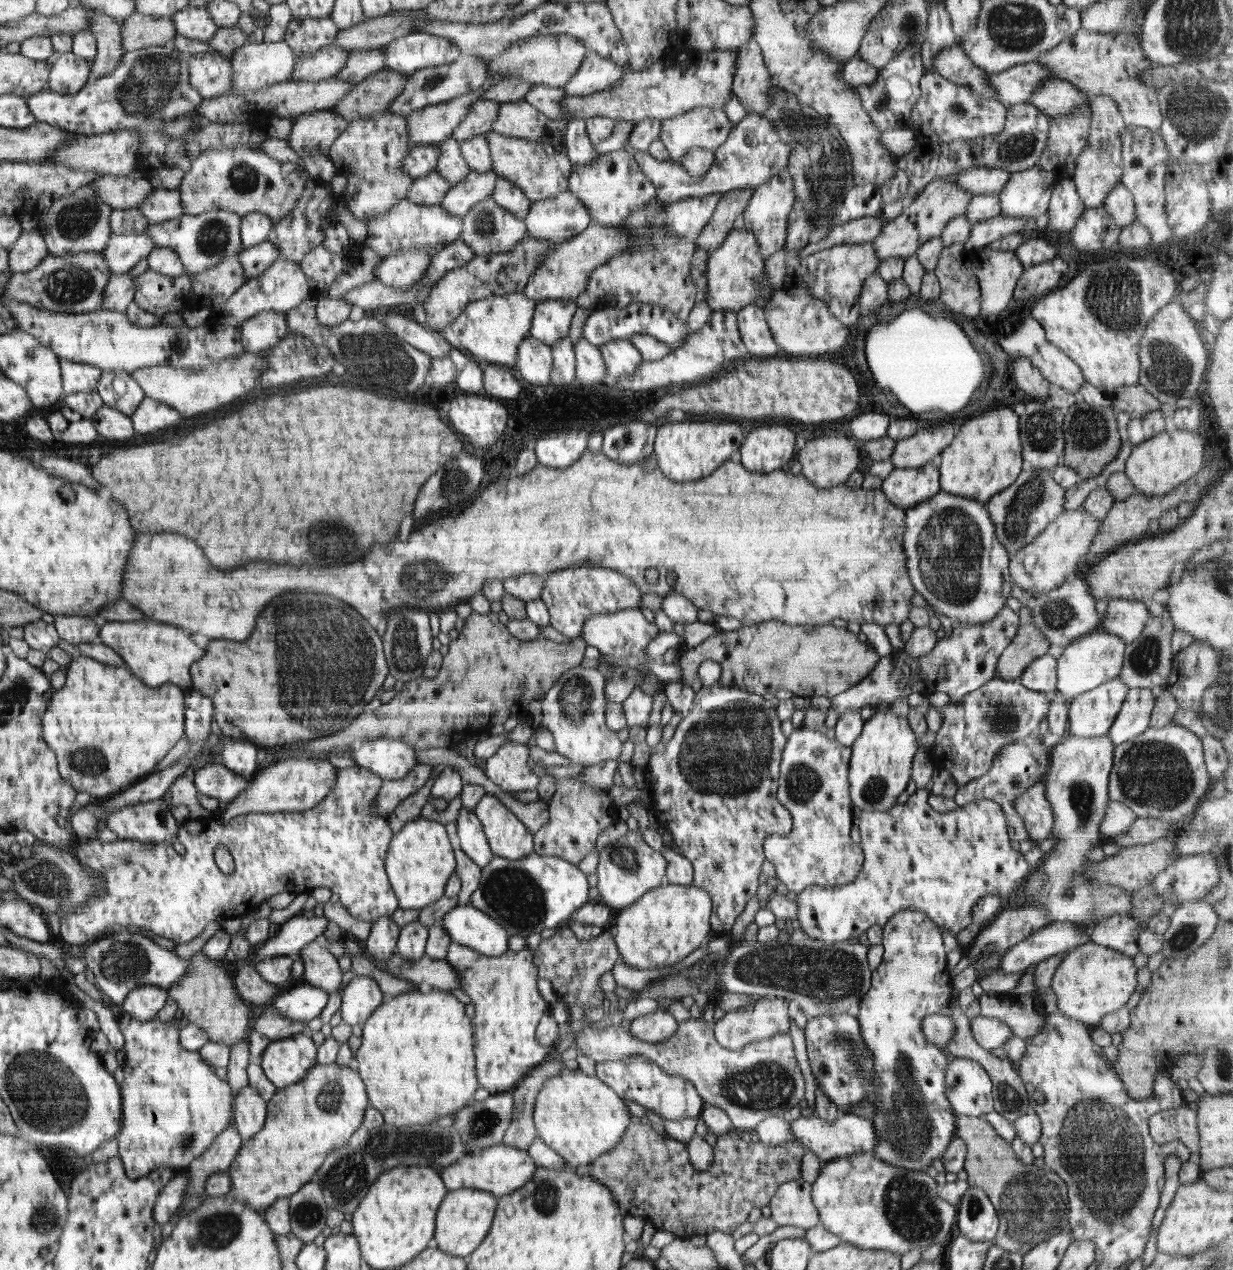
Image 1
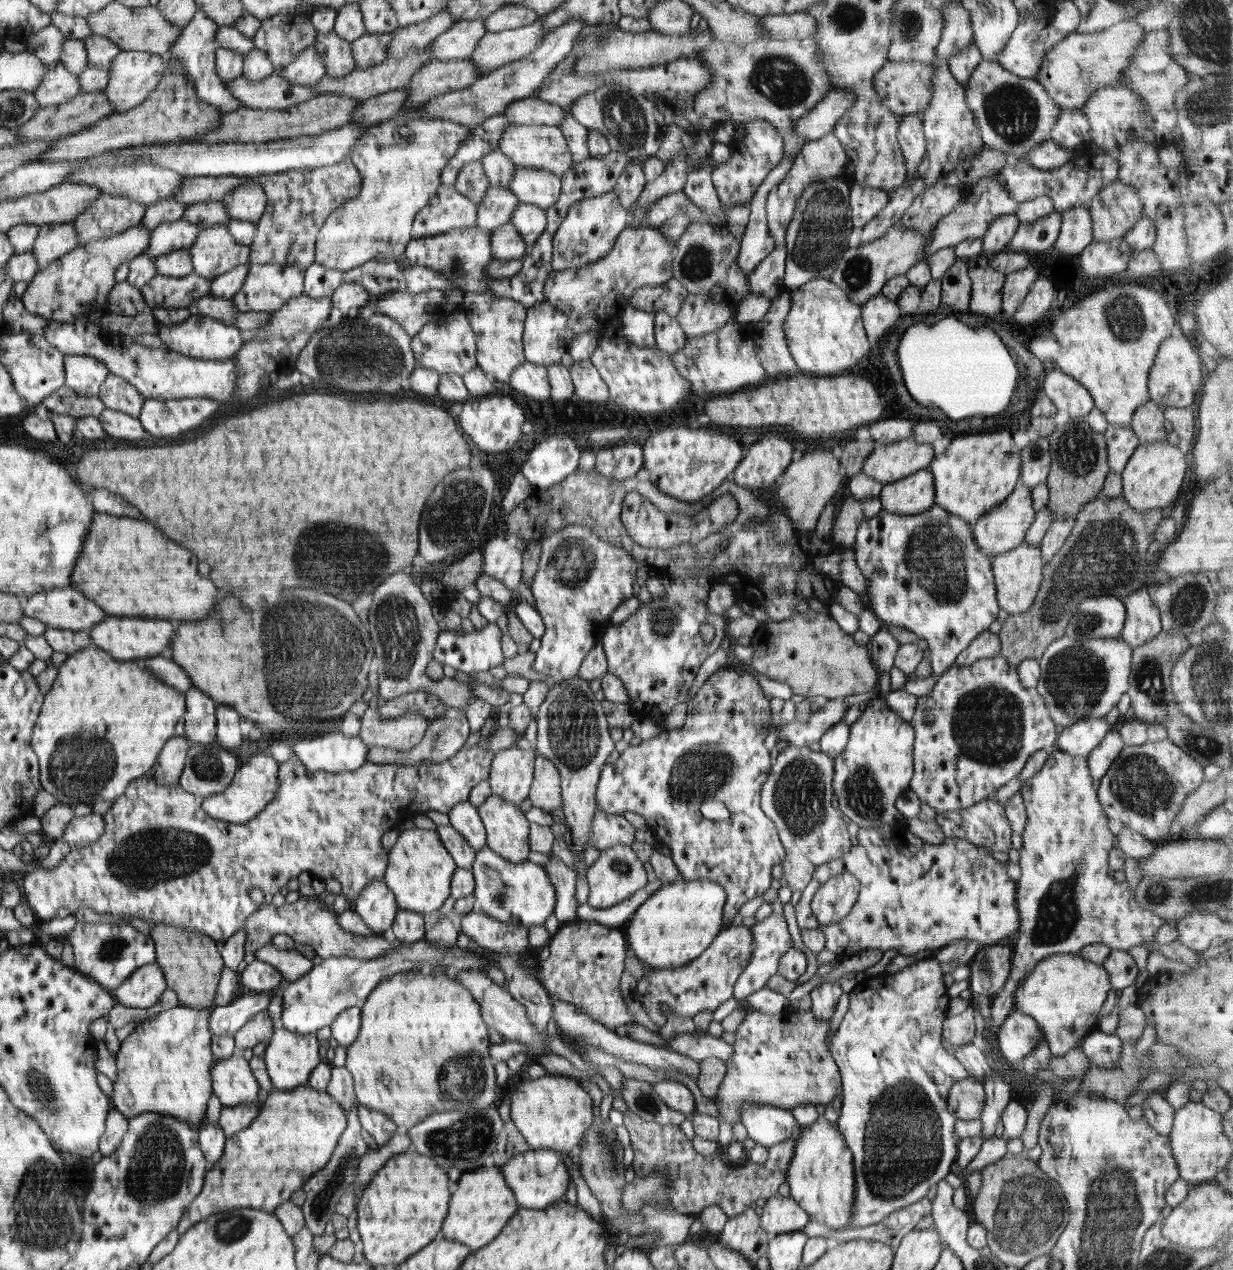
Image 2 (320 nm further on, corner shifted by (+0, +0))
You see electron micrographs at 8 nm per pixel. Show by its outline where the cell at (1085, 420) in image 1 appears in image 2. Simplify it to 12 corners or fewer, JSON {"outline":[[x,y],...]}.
{"outline":[[1087,417],[1050,438],[1047,508],[1077,516],[1101,497],[1105,434]]}

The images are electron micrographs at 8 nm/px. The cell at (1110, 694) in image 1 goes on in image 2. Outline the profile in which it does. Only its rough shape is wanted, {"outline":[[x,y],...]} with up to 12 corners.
{"outline":[[1086,718],[1063,728],[1055,744],[1087,757],[1112,726]]}

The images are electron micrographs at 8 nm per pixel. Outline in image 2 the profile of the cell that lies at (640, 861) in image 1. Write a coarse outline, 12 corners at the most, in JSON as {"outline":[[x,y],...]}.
{"outline":[[631,845],[601,851],[588,903],[606,909],[648,884]]}

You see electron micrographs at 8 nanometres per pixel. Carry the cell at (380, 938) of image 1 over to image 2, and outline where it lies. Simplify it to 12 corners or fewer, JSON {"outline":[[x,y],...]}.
{"outline":[[372,881],[353,909],[375,935],[399,907],[386,881]]}

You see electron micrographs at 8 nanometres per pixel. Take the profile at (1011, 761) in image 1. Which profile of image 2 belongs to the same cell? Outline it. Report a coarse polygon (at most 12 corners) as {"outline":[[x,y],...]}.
{"outline":[[993,795],[937,813],[945,838],[993,852],[1012,848],[1005,806]]}

